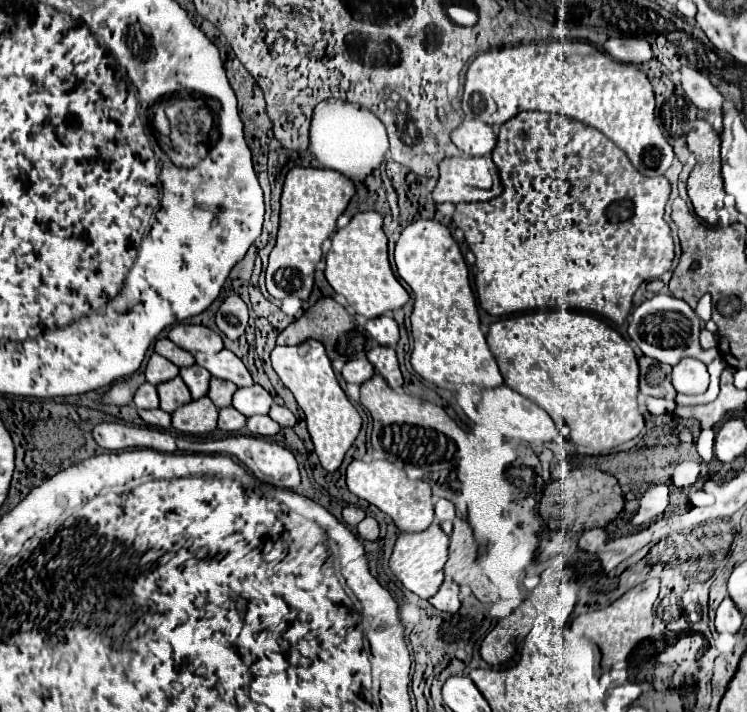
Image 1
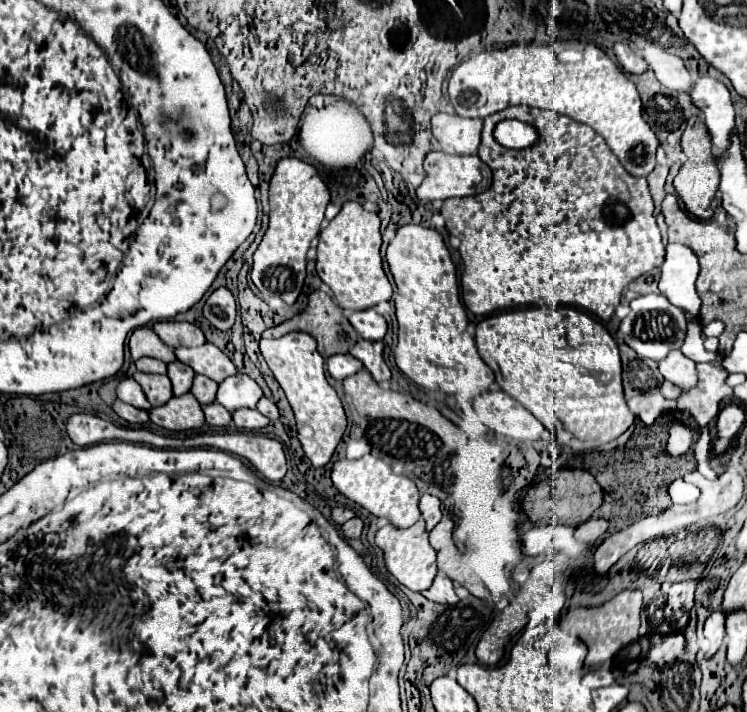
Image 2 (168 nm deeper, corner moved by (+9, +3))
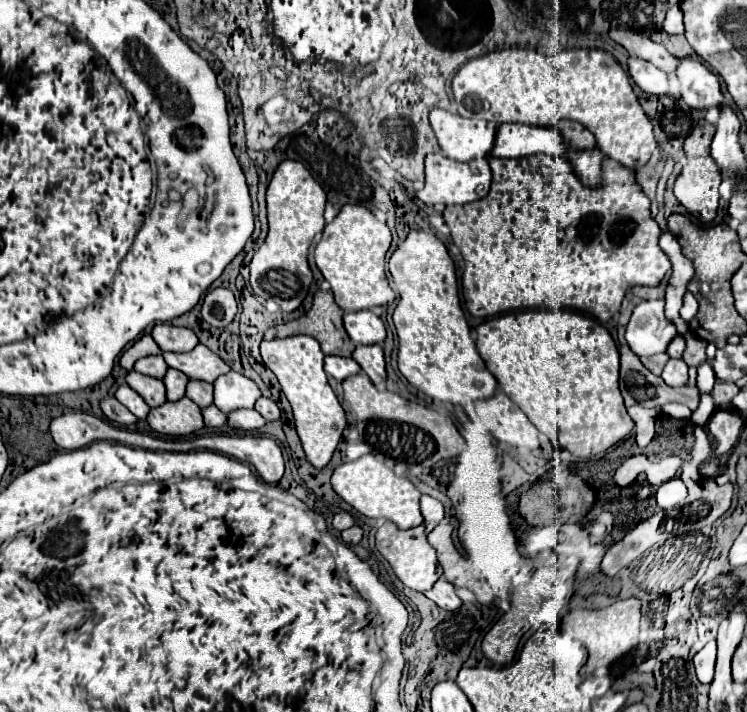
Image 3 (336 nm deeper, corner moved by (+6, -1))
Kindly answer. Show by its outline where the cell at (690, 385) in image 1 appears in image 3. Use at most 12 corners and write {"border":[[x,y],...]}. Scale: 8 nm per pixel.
{"border":[[682,358],[668,360],[662,380],[672,388],[688,382]]}

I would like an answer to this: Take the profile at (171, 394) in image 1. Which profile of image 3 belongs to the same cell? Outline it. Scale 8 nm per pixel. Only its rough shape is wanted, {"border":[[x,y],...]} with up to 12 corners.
{"border":[[132,370],[126,384],[150,408],[166,402],[164,382]]}

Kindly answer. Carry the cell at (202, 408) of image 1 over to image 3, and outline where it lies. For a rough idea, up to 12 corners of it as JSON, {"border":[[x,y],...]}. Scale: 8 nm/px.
{"border":[[190,398],[152,408],[146,420],[164,436],[186,436],[204,426]]}

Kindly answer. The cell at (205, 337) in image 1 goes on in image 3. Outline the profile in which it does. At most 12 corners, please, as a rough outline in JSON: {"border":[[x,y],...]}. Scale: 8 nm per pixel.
{"border":[[156,324],[152,338],[162,352],[188,352],[198,338],[188,328]]}

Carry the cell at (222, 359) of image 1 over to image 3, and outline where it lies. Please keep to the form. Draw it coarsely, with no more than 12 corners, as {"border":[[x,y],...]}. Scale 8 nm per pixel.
{"border":[[202,344],[184,354],[164,352],[170,368],[188,378],[214,382],[230,372]]}

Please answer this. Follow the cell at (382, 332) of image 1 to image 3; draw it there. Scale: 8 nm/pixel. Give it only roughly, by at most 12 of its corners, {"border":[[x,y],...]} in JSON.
{"border":[[372,310],[346,312],[344,328],[354,346],[386,338]]}

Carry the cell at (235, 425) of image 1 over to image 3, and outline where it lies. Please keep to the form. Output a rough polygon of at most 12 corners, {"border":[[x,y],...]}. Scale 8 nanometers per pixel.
{"border":[[214,404],[202,410],[204,424],[218,428],[226,424],[226,414]]}

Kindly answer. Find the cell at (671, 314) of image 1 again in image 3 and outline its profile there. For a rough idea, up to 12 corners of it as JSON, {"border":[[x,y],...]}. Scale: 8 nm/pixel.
{"border":[[664,300],[640,302],[626,326],[636,356],[664,352],[676,328]]}

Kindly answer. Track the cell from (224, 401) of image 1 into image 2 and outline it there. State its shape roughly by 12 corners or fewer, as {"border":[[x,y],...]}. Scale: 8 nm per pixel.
{"border":[[195,376],[191,394],[201,406],[215,400],[219,384]]}

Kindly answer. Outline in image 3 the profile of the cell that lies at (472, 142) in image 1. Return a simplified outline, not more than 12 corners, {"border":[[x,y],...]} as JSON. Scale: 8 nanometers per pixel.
{"border":[[442,108],[428,118],[444,156],[468,162],[492,152],[494,122]]}

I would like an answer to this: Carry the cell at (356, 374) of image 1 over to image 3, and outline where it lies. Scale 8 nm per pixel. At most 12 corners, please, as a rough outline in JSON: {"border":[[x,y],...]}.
{"border":[[326,356],[324,370],[338,382],[360,372],[358,362]]}

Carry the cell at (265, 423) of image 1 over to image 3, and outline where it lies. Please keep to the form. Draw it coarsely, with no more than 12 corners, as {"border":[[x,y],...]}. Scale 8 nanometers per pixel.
{"border":[[232,410],[228,426],[250,432],[266,420],[256,410]]}

